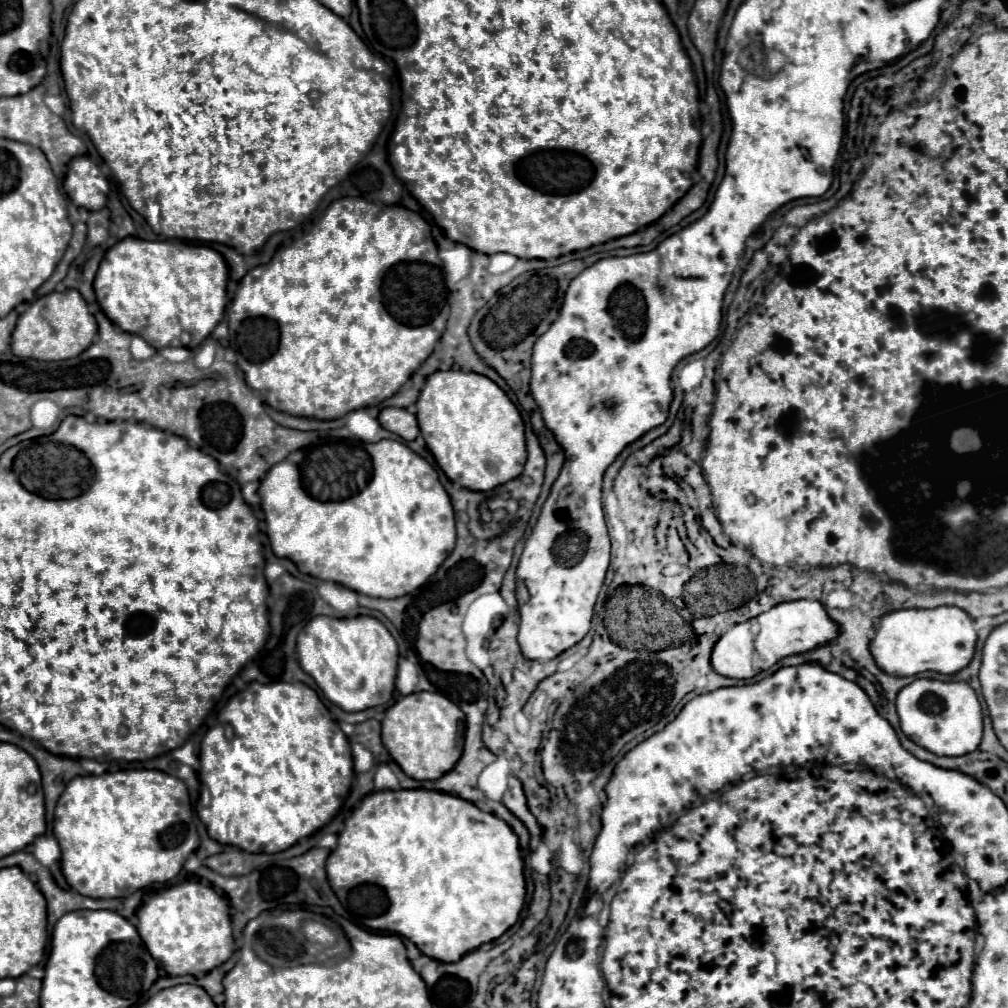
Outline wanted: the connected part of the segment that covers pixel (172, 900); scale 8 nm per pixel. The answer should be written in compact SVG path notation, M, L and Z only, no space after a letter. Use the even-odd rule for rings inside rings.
M186 879L151 894L137 910L137 918L137 932L167 975L205 974L233 954L229 900L198 880Z

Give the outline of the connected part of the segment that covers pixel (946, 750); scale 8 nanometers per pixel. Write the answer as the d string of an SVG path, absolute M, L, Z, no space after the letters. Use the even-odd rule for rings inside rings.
M917 678L897 694L897 714L901 730L917 746L937 756L963 756L973 752L983 736L981 704L967 682L941 682Z

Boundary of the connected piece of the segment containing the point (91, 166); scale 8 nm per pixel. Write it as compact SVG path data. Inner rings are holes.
M89 156L75 157L69 162L63 188L75 206L87 210L101 210L110 192L109 181Z

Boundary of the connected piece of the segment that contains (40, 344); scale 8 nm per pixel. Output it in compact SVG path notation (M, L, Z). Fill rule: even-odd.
M77 290L51 292L47 296L37 298L17 320L13 330L11 350L19 358L35 358L35 360L69 360L81 354L97 332L97 322L87 310L87 302Z

